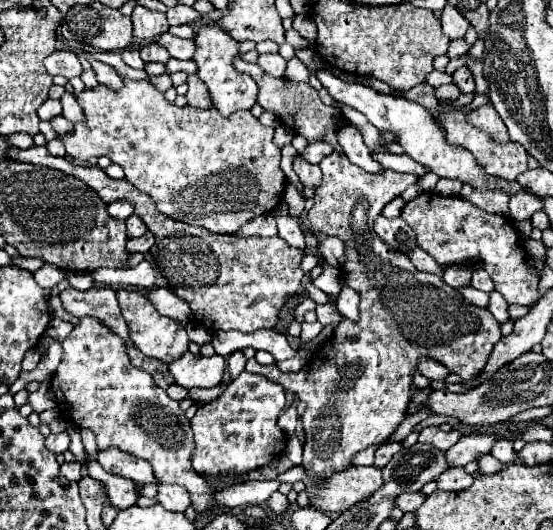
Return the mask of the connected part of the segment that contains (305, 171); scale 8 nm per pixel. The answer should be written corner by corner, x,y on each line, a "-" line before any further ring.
300,154
294,158
294,172
298,174
302,186
312,186
316,188
322,180
322,172
320,172
320,166
314,166
314,164
308,164
304,158
300,158

